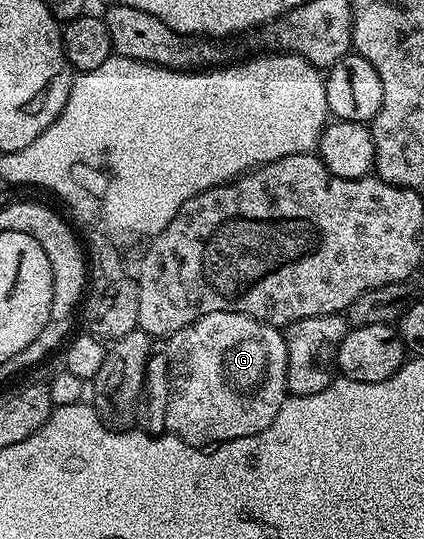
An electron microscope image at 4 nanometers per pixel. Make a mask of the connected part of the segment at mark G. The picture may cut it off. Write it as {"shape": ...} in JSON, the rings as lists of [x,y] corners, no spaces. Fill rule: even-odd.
{"shape":[[[214,311],[210,315],[202,315],[194,323],[190,323],[184,329],[171,334],[167,338],[168,361],[172,364],[172,370],[168,373],[168,402],[164,405],[164,425],[171,436],[185,441],[187,445],[197,447],[212,447],[217,443],[242,439],[243,437],[253,437],[266,427],[274,423],[282,403],[289,396],[288,384],[286,383],[286,343],[284,334],[277,326],[268,325],[265,321],[260,321],[257,317],[251,317],[245,313],[231,313],[230,311]]]}

